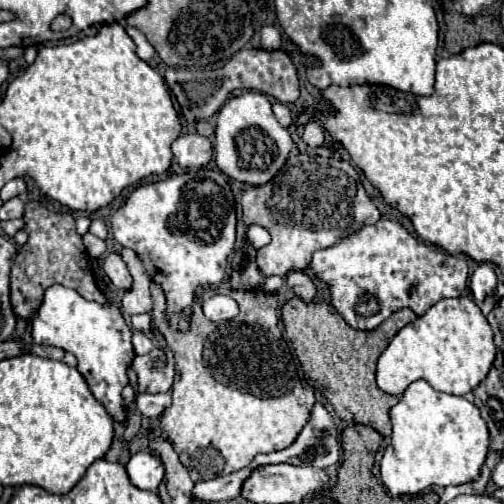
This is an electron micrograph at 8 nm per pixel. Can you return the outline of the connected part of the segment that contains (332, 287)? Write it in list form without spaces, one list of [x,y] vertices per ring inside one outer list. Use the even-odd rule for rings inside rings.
[[[387,218],[359,228],[355,234],[327,250],[315,250],[311,270],[329,286],[331,306],[355,330],[375,330],[401,308],[411,308],[417,316],[423,316],[435,302],[443,298],[459,298],[467,288],[467,262],[463,258],[427,248],[419,238],[411,236],[401,222]],[[411,284],[417,284],[413,298],[407,292]],[[361,292],[379,294],[383,310],[377,316],[365,320],[355,314],[355,300]]]

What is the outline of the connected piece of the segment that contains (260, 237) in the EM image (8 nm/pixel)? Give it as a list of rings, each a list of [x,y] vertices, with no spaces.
[[[249,226],[247,228],[247,240],[251,242],[251,246],[263,248],[263,246],[267,246],[271,242],[271,236],[263,226]]]

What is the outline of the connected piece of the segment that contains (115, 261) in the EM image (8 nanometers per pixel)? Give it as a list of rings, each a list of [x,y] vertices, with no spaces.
[[[109,254],[101,264],[99,264],[99,278],[109,278],[111,284],[115,288],[121,288],[121,290],[129,290],[131,288],[131,274],[127,270],[127,266],[123,264],[121,256],[119,254]]]

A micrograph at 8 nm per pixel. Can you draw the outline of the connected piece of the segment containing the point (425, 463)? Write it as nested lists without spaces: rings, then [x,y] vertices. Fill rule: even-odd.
[[[417,380],[405,390],[399,404],[391,408],[391,422],[393,422],[391,444],[387,446],[381,458],[381,480],[387,486],[389,494],[413,496],[429,486],[459,486],[475,482],[479,478],[481,466],[485,464],[485,458],[489,454],[491,440],[487,434],[487,424],[479,414],[479,408],[467,398],[437,392],[425,380]]]

